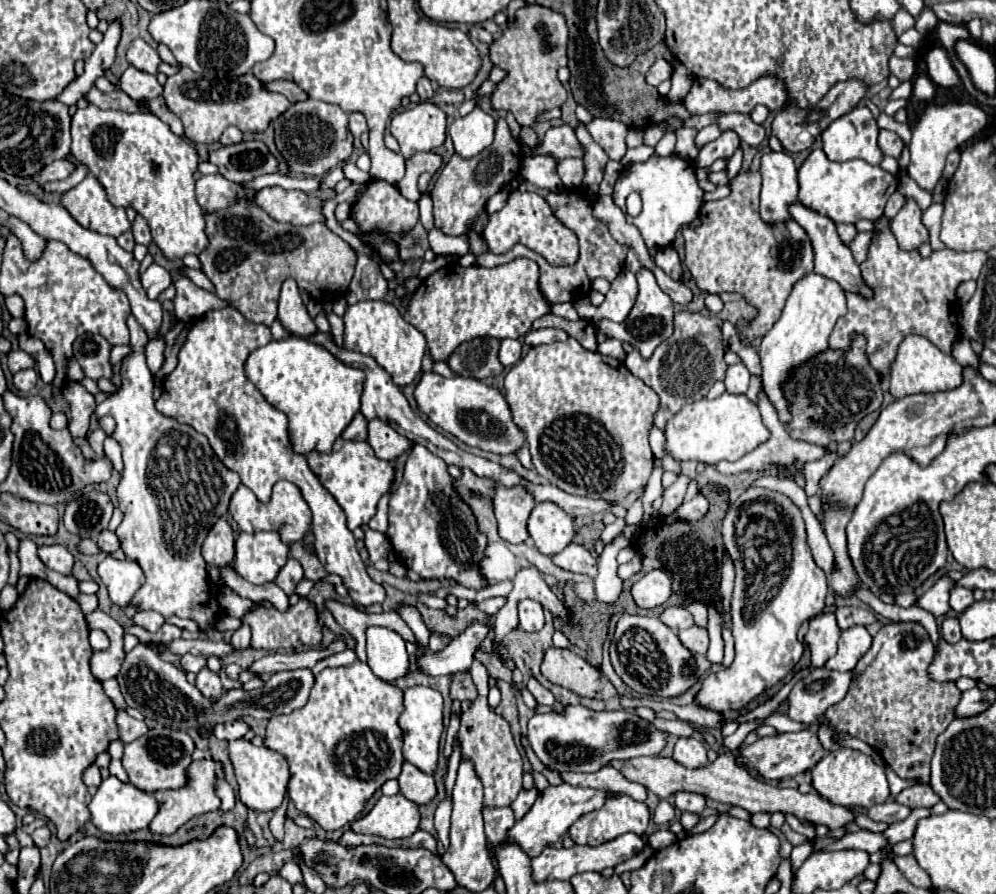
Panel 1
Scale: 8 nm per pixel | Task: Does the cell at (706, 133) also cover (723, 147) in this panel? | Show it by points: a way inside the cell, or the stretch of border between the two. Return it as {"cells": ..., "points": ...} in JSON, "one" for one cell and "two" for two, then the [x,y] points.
{"cells":"two","points":[[699,149],[702,149],[706,144],[709,144],[710,142],[717,140],[720,137],[721,131]]}

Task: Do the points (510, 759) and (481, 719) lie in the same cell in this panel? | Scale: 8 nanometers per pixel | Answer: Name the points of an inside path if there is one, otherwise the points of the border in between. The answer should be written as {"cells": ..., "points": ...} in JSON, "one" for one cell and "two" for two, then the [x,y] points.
{"cells":"one","points":[[495,740]]}

